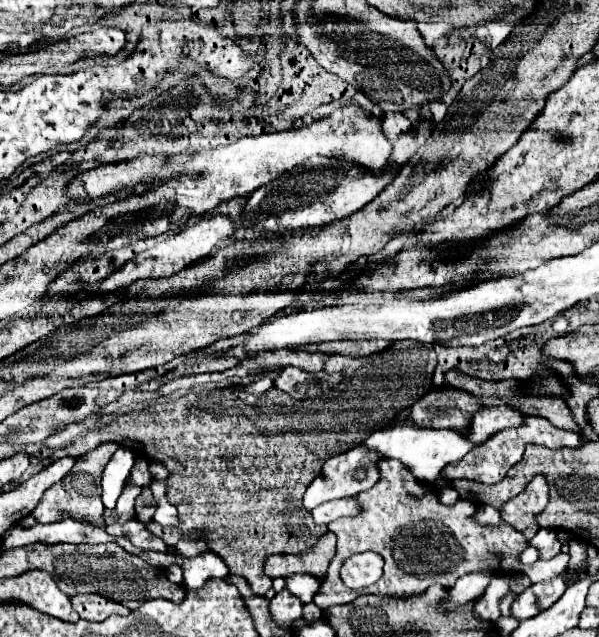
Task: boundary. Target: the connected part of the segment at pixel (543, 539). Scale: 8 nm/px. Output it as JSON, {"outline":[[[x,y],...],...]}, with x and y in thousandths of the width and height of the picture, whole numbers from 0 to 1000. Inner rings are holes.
{"outline":[[[902,830],[891,843],[891,859],[902,865],[902,878],[918,878],[935,868],[935,849],[928,846],[928,834]]]}

